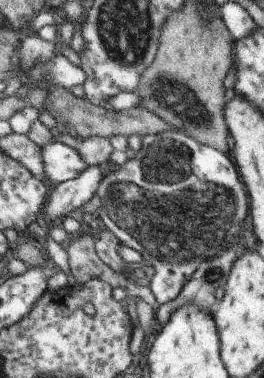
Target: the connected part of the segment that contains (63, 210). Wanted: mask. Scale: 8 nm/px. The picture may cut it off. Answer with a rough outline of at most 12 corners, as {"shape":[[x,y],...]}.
{"shape":[[90,166],[56,185],[44,209],[47,225],[60,226],[99,192],[105,174]]}

